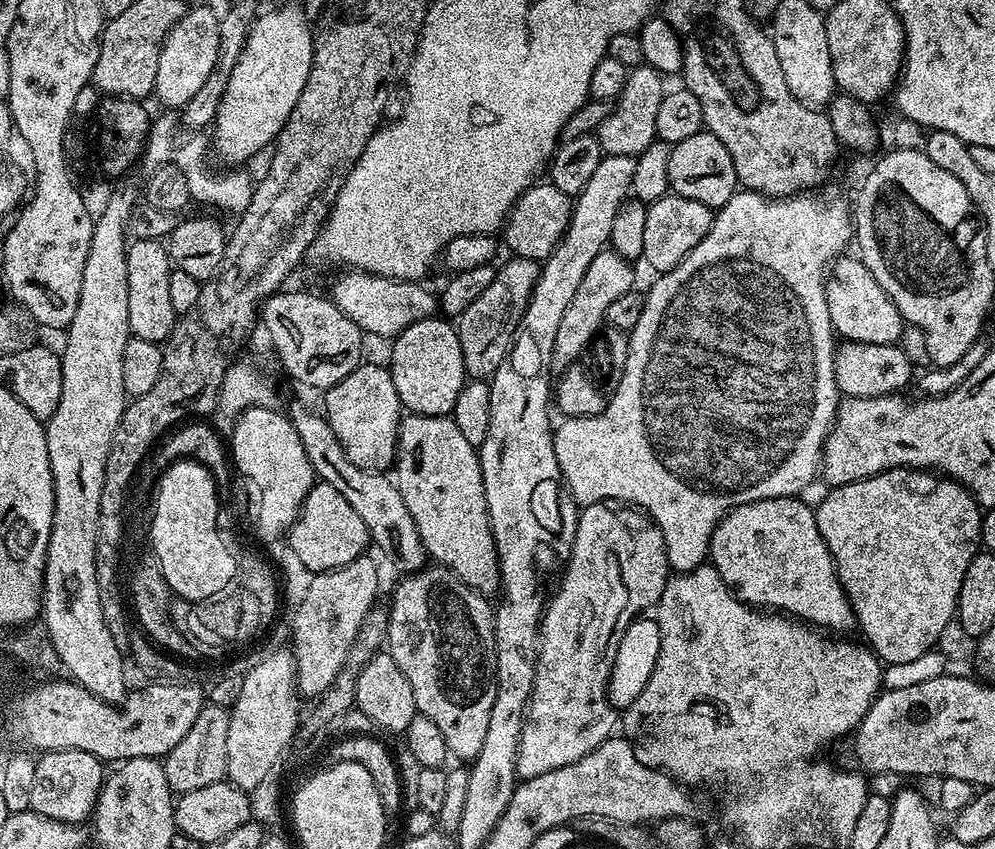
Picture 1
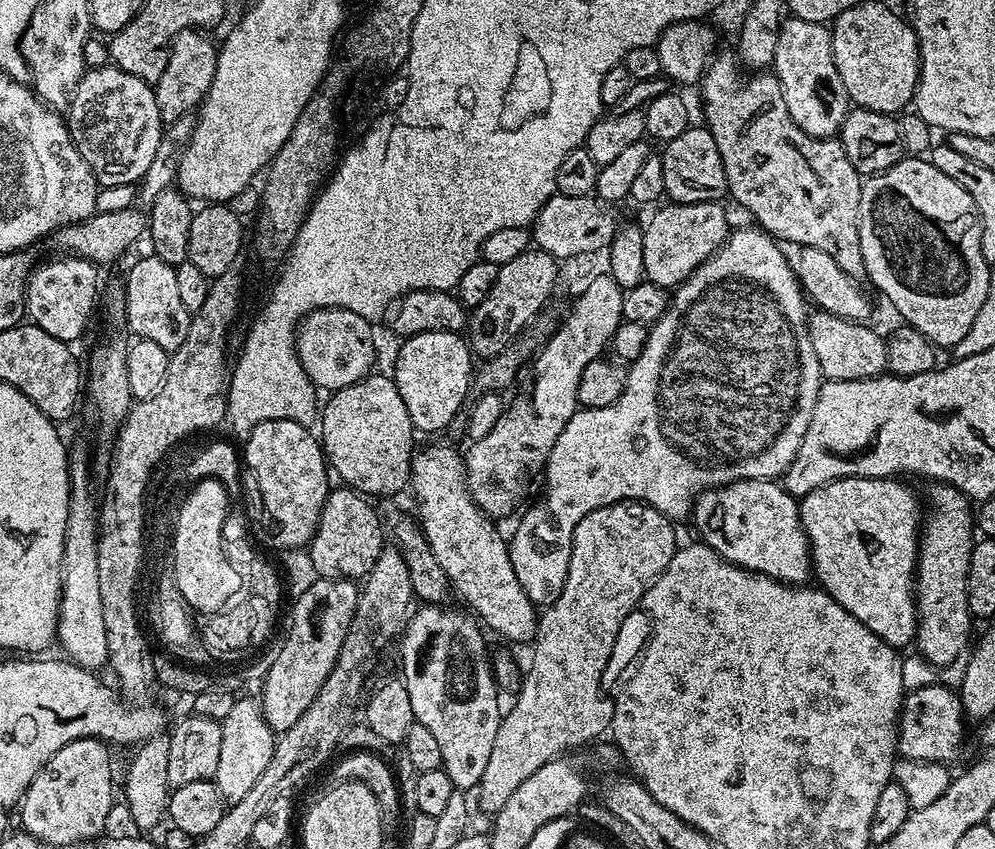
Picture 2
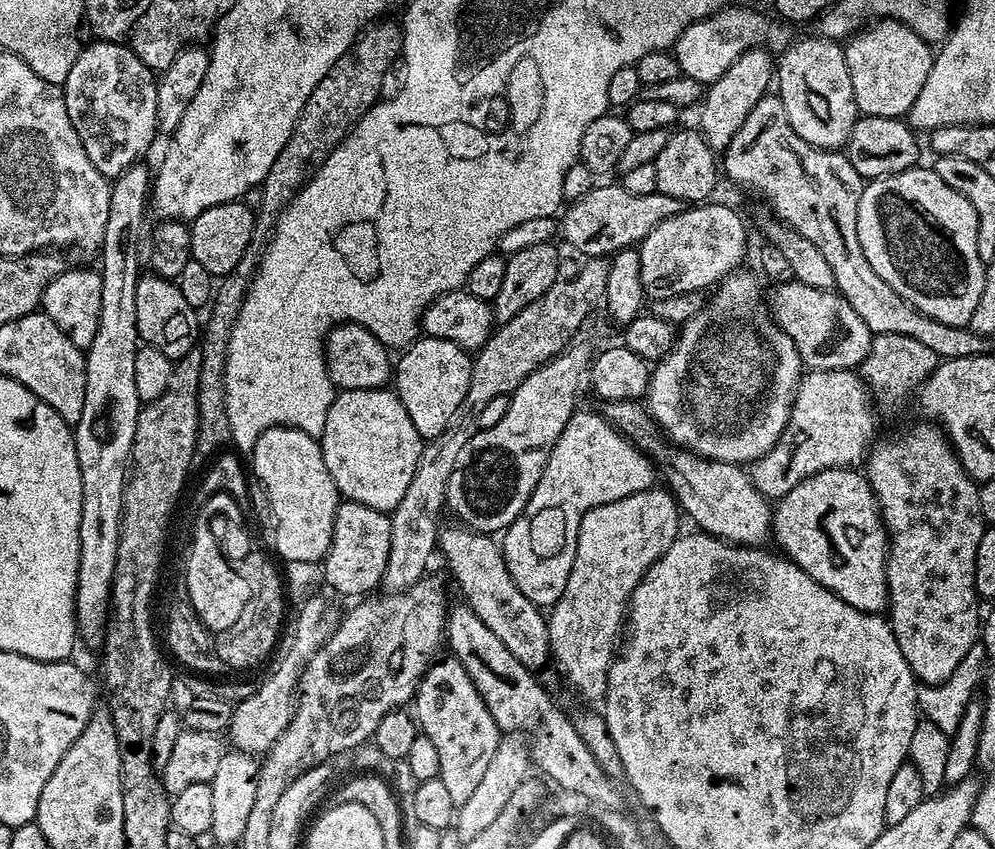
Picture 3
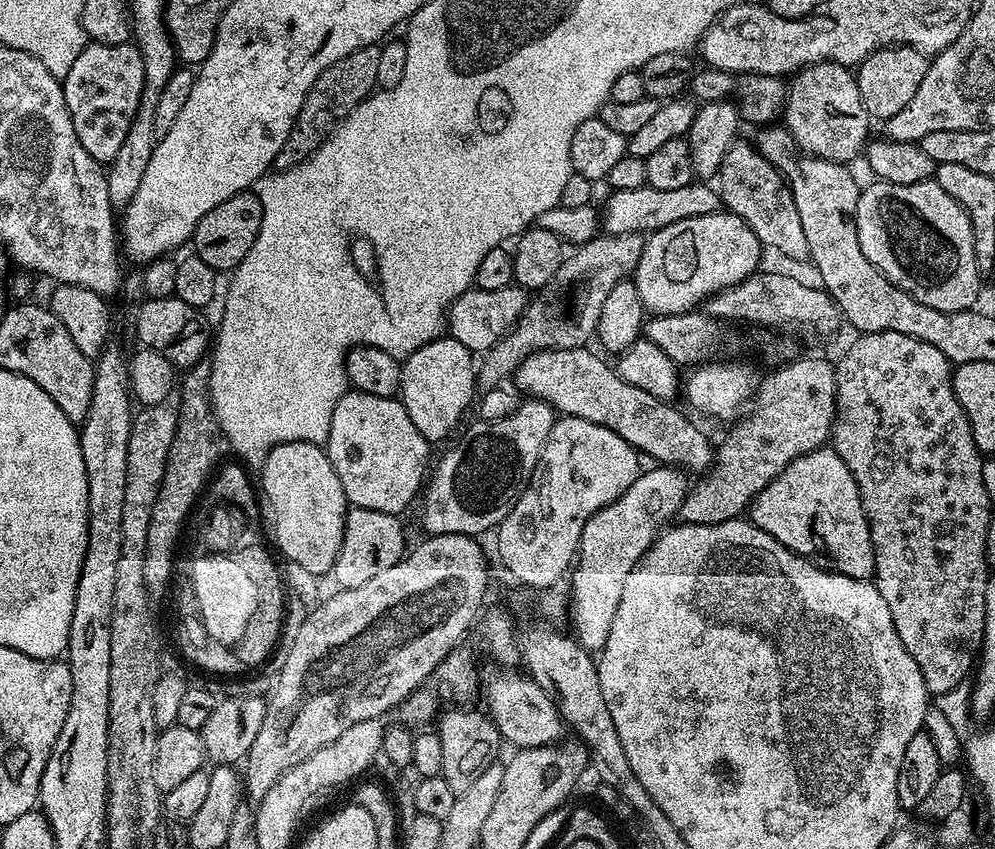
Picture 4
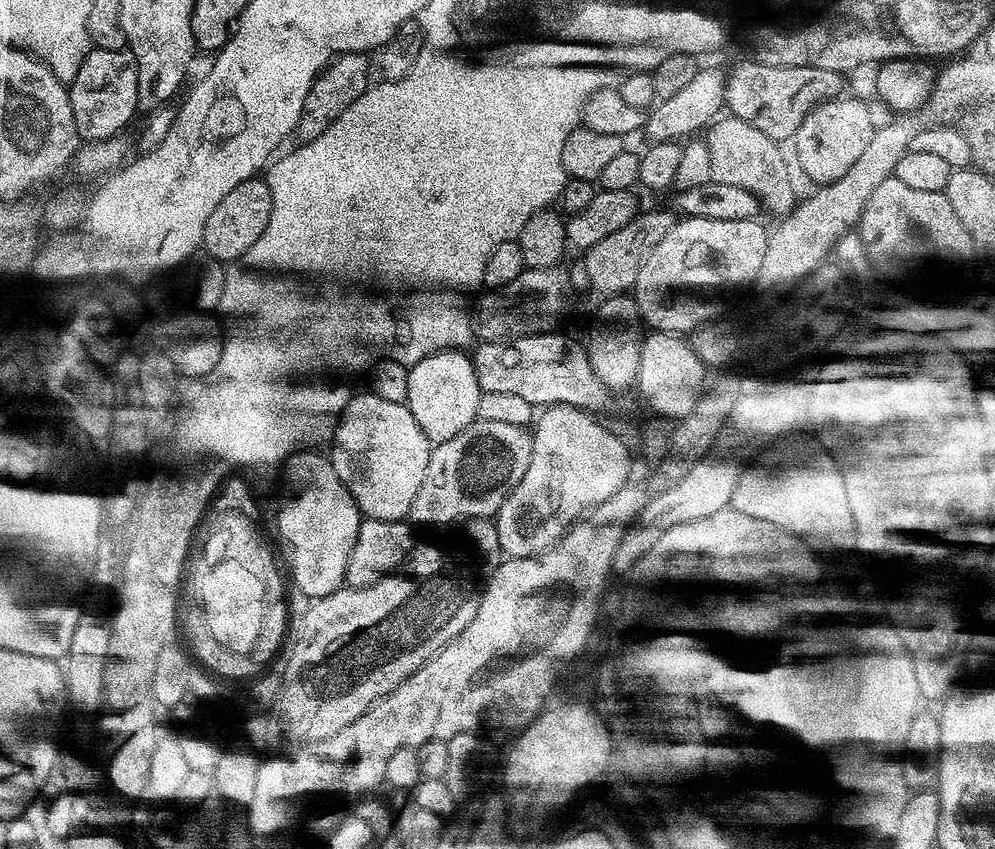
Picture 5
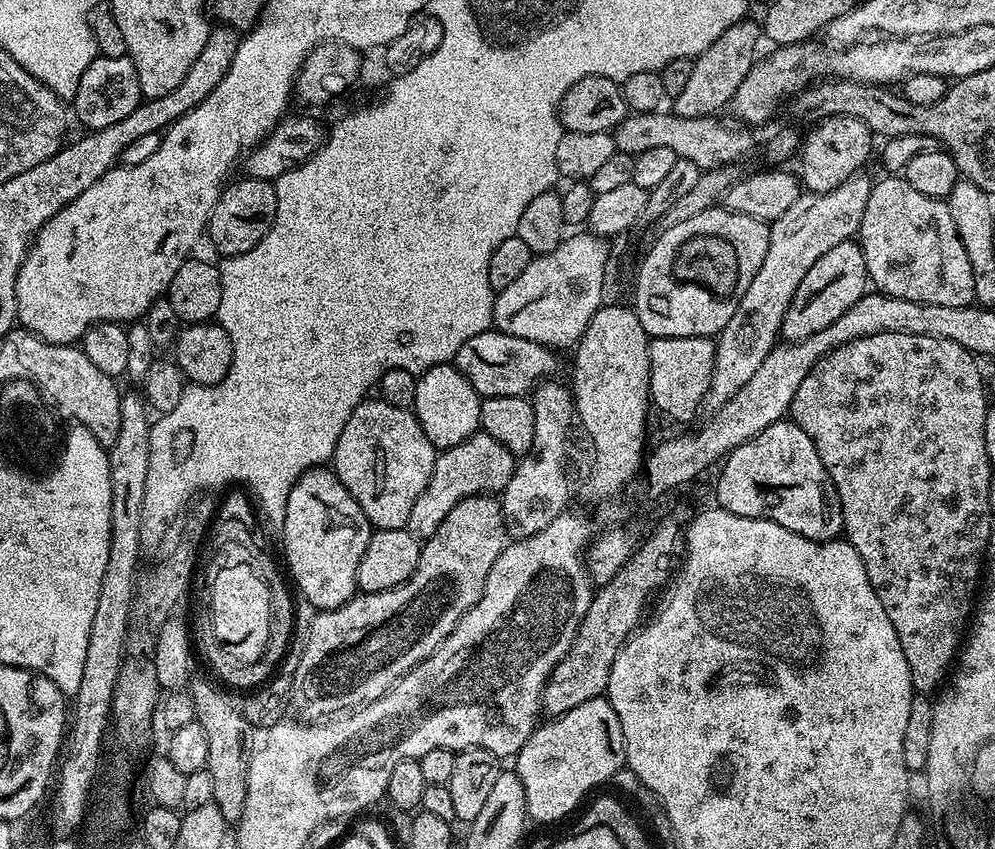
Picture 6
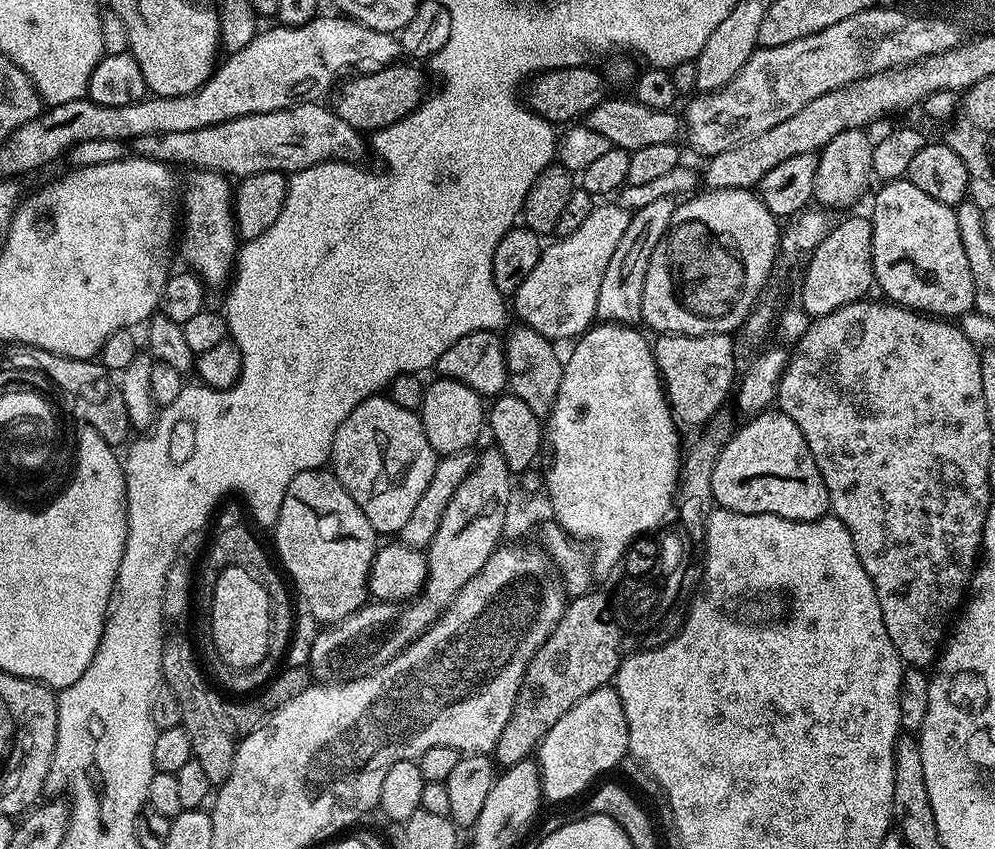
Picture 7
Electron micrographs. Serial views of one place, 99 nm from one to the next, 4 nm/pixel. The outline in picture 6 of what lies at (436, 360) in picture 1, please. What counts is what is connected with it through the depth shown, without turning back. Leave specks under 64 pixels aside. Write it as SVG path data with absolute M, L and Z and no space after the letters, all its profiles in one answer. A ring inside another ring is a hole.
M455 363L439 364L433 368L427 368L419 373L416 381L416 393L414 394L414 411L416 420L422 426L426 438L438 450L458 446L458 442L466 442L480 428L480 402L482 397L476 393L474 386L466 382L466 378L456 369Z

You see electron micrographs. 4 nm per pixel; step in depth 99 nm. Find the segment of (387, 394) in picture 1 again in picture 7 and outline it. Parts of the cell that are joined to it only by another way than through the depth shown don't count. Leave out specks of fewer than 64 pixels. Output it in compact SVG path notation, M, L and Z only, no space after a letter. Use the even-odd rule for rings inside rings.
M377 394L361 402L346 418L346 422L338 426L338 434L334 434L332 443L330 470L336 475L338 482L342 482L350 498L354 498L358 510L366 514L370 526L377 534L399 534L402 526L406 526L415 504L422 499L426 486L430 486L437 459L438 453L434 446L430 446L430 438L426 438L426 430L419 415L398 406L387 395Z

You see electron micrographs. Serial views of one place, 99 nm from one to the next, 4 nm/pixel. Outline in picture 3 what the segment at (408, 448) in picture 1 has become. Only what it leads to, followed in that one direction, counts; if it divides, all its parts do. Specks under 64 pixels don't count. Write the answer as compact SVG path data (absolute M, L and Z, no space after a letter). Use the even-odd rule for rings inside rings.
M455 526L456 528L441 527L438 532L438 548L448 559L448 566L453 576L460 583L464 594L463 599L502 638L506 650L522 662L522 666L533 670L540 670L552 656L548 621L545 613L510 578L510 570L504 561L504 550L499 543L496 544L487 532L474 532L470 528Z

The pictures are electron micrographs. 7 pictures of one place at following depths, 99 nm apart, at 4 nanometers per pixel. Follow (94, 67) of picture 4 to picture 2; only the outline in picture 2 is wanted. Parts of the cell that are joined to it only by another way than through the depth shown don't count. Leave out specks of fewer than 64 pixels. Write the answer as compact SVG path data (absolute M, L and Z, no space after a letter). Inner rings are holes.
M105 62L101 68L89 67L85 71L84 77L80 79L74 90L71 102L68 103L66 123L78 154L86 158L86 166L90 166L97 185L101 189L118 188L132 182L139 183L160 145L164 127L161 115L158 113L156 91L153 85L135 77L134 74L127 74L108 62Z

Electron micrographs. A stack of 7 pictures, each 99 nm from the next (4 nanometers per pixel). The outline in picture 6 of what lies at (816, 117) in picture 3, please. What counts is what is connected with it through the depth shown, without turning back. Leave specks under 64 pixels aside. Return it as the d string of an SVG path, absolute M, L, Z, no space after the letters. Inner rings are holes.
M826 116L809 136L805 135L798 152L800 172L798 179L809 192L829 192L834 186L842 186L846 178L857 175L872 152L874 134L866 122L858 122L853 116Z

